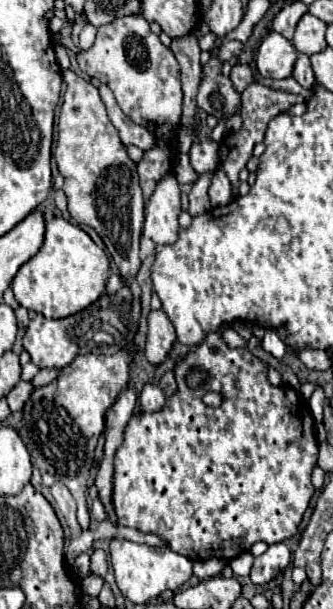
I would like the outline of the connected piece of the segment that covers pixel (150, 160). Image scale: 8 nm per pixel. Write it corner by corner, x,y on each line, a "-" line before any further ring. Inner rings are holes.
122,17
114,19
114,23
106,23
98,27
96,41
88,51
80,51
76,55
78,67
90,75
100,79
100,83
106,83
120,109
126,117
132,119
132,123
146,127
154,137
155,146
144,152
138,161
138,177
142,195
148,201
154,193
156,185
172,171
174,157
174,133
180,127
182,111
182,87
180,87
180,65
174,57
174,53
164,47
150,31
150,25
142,17

